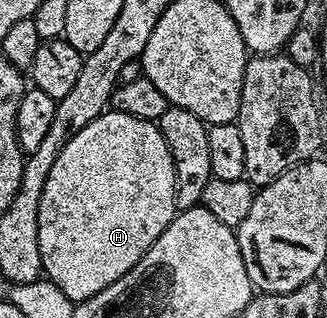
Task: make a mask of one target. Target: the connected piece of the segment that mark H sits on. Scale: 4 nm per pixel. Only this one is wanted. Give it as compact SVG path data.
M112 110L102 112L99 118L87 122L87 126L83 126L83 130L79 130L69 138L63 146L59 158L55 158L55 166L51 166L51 174L47 174L47 182L43 186L43 198L39 198L39 254L44 275L52 284L59 286L59 290L63 290L63 294L67 294L69 300L74 302L90 300L92 296L99 294L107 286L111 286L111 282L123 278L123 274L127 274L127 270L134 268L139 262L139 258L143 258L143 254L153 245L155 238L159 238L159 234L163 234L163 230L167 230L167 226L178 211L175 202L176 193L175 166L171 158L171 150L163 138L160 127L154 121L135 118L131 114Z

